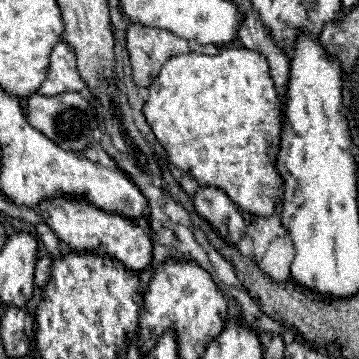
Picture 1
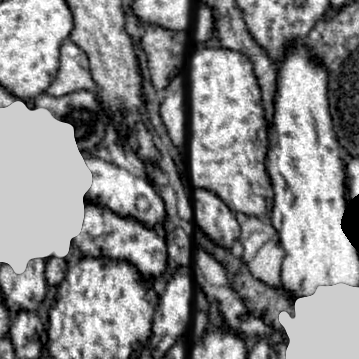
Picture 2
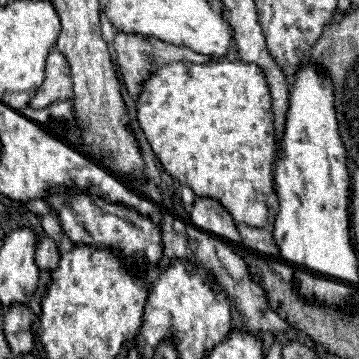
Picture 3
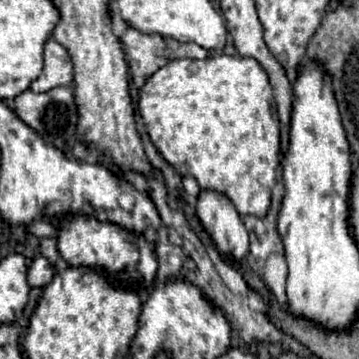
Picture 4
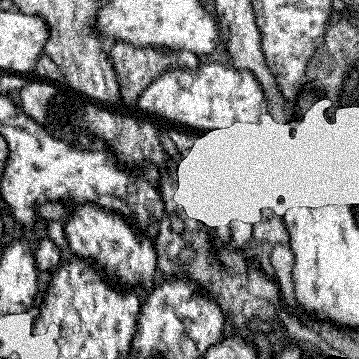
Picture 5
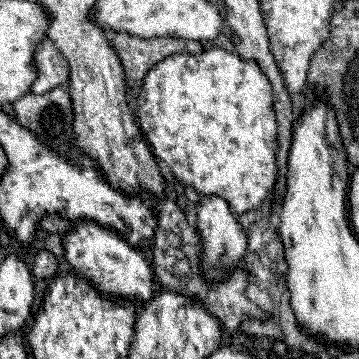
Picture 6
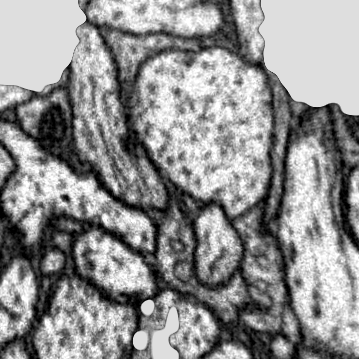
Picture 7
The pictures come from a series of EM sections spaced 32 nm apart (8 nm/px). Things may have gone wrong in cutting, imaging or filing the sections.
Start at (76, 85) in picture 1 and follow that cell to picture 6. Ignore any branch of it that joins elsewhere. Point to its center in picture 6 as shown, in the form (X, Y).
(53, 70)

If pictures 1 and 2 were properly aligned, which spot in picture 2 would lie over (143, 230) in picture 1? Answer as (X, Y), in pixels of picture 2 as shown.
(158, 230)

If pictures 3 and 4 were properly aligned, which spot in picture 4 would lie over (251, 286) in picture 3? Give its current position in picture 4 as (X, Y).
(249, 301)

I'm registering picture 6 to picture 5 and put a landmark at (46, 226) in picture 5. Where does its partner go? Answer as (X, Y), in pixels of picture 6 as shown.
(42, 237)

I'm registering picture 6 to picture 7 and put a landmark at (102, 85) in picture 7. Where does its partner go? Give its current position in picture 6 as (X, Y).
(104, 85)

